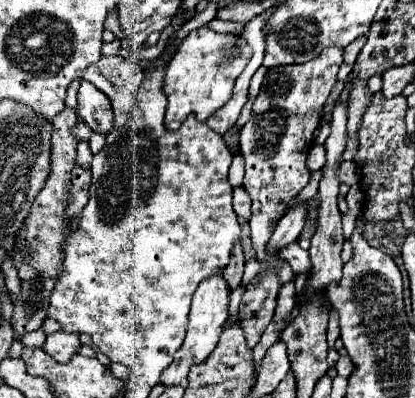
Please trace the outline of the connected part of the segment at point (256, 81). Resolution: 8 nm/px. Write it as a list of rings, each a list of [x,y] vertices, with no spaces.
[[[261,66],[253,75],[250,86],[249,86],[249,95],[248,97],[255,98],[259,91],[261,90],[261,85],[263,83],[263,79],[265,79],[265,75],[267,74],[268,68],[265,66]]]

